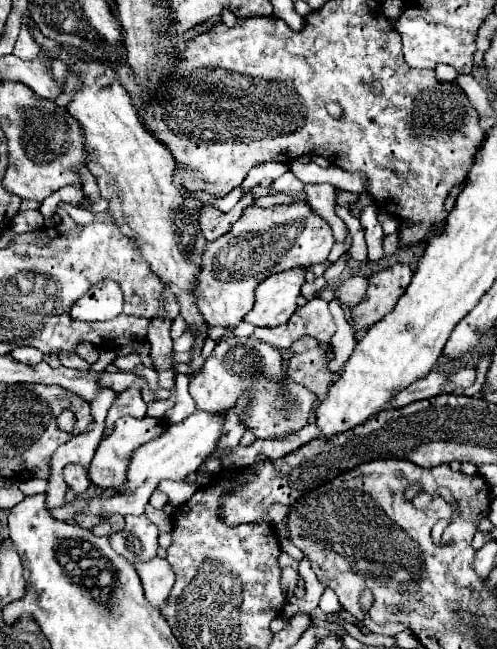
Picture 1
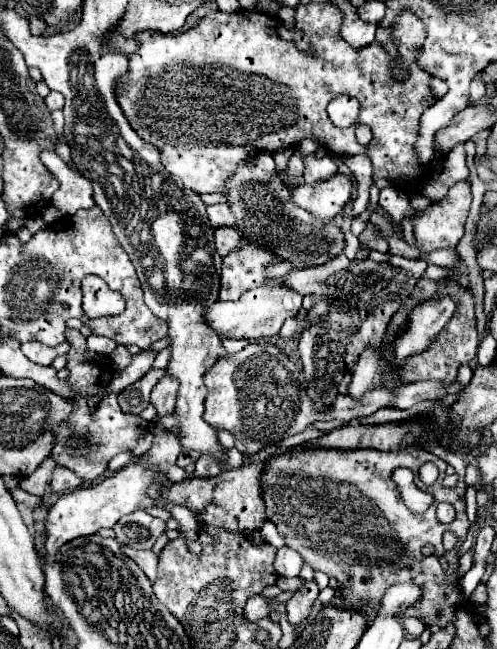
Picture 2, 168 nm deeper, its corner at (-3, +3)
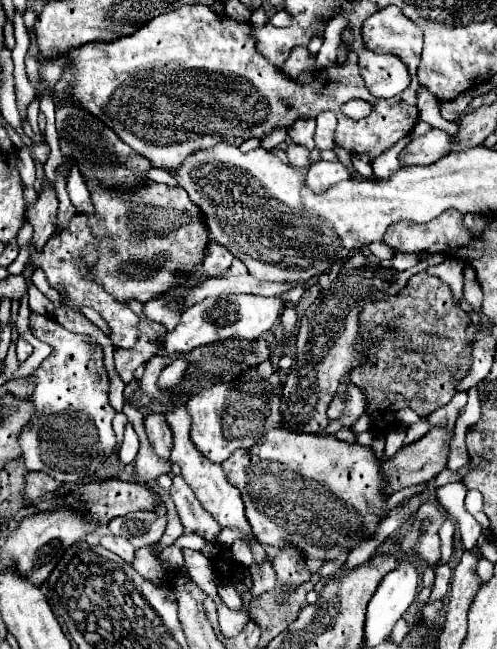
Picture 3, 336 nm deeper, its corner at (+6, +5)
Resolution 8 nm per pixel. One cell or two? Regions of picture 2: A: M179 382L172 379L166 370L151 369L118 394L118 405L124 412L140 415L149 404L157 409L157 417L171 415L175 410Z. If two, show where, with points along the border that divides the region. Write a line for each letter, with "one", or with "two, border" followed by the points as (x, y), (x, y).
A: two, border (166, 374), (150, 391), (150, 403)

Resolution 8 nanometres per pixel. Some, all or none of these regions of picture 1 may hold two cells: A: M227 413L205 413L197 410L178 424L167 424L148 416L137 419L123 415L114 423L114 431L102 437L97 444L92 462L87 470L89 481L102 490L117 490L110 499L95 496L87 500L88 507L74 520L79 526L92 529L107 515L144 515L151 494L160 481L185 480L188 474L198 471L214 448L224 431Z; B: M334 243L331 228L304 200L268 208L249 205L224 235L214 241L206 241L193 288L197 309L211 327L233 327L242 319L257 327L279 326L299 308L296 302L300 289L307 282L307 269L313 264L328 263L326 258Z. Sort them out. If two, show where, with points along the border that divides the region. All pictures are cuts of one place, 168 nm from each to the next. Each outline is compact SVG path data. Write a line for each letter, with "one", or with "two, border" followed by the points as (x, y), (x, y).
A: two, border (166, 425), (159, 436), (140, 445), (131, 454), (127, 465), (127, 479), (117, 491)
B: two, border (306, 269), (303, 267), (291, 267), (269, 274), (255, 288), (254, 301), (243, 318)

